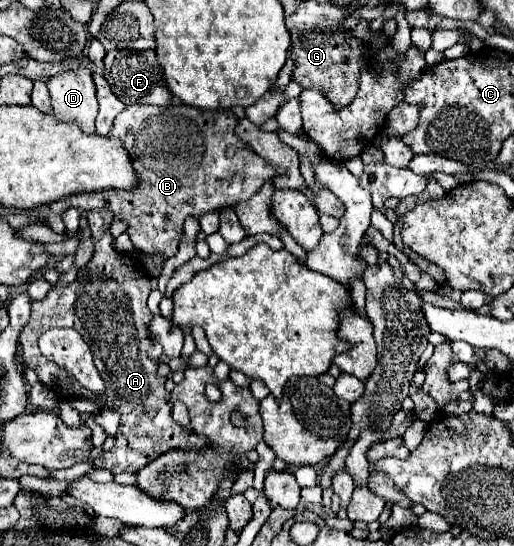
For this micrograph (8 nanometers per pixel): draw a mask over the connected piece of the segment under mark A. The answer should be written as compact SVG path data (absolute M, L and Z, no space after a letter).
M91 211L85 215L89 219L95 253L91 261L77 271L77 279L69 287L51 287L45 299L31 303L31 319L19 335L21 355L25 365L57 395L87 399L87 391L73 383L61 367L49 363L37 347L39 335L51 327L71 327L81 333L95 355L95 367L99 373L105 373L107 379L107 399L103 399L103 407L121 415L113 449L101 453L93 463L95 467L109 469L113 475L123 471L137 473L167 449L195 449L207 441L193 435L189 427L181 427L173 421L169 393L163 387L165 379L157 375L157 365L147 357L151 347L147 323L153 317L147 309L147 297L151 291L149 275L145 275L145 269L139 267L135 259L113 249L113 237L109 235L113 215L107 211Z

